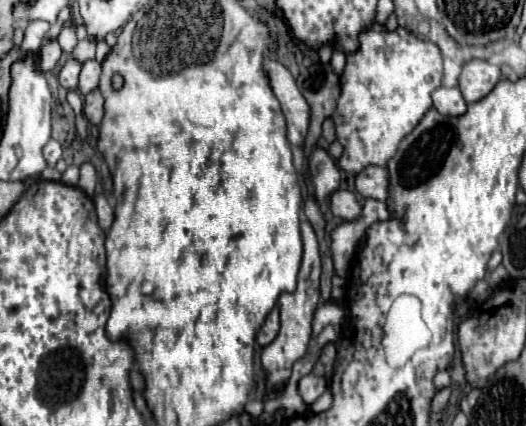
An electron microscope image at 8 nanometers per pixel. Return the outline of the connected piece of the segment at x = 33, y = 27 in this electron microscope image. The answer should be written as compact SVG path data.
M33 20L29 22L27 30L25 30L25 38L21 42L21 48L27 52L37 52L41 48L41 40L49 30L49 22L45 20Z

